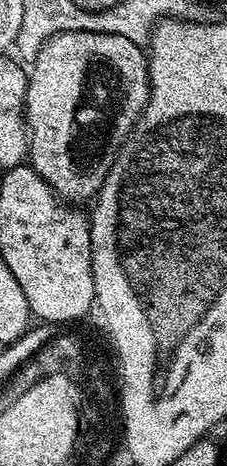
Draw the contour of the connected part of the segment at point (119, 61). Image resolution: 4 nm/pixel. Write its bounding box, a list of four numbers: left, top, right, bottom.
[25,31,151,205]

